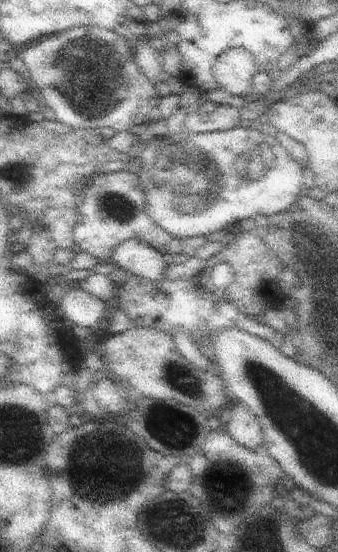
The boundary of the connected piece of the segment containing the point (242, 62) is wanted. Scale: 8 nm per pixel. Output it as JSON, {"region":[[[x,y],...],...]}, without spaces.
{"region":[[[229,48],[217,58],[213,68],[215,80],[233,96],[254,94],[253,76],[260,71],[258,62],[245,48]]]}

